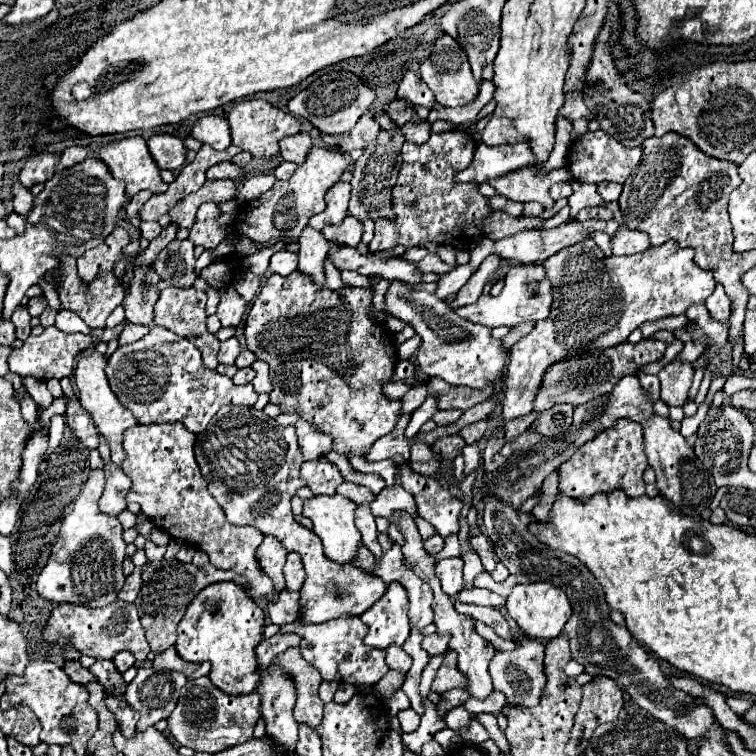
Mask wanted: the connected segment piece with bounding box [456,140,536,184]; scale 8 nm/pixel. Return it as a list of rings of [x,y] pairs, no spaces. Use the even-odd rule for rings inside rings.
[[[520,140],[516,144],[500,144],[500,146],[478,144],[472,166],[468,170],[458,172],[456,180],[482,184],[498,176],[516,172],[520,168],[530,168],[534,162],[536,158],[528,140]]]

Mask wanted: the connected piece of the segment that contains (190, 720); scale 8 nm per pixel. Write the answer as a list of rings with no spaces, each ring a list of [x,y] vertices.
[[[206,676],[188,678],[184,694],[168,718],[168,730],[180,742],[180,746],[188,746],[196,752],[216,754],[230,746],[250,740],[258,718],[260,718],[260,694],[258,692],[230,696],[214,688]]]

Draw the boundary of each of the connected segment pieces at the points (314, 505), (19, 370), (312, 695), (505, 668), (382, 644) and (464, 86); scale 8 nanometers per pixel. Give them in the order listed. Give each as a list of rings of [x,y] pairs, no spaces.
[[[334,494],[334,496],[314,496],[314,498],[304,500],[304,506],[302,506],[302,514],[314,522],[314,532],[322,540],[324,554],[330,560],[340,562],[340,564],[350,562],[356,556],[356,548],[358,548],[360,538],[362,538],[358,528],[354,526],[354,510],[356,510],[356,504],[352,500],[340,496],[340,494]]]
[[[126,321],[114,328],[105,328],[105,333],[101,336],[91,336],[88,334],[66,334],[66,332],[60,332],[56,326],[48,326],[40,336],[30,336],[20,348],[14,348],[10,358],[8,358],[8,366],[10,366],[10,372],[26,378],[26,376],[32,376],[32,378],[38,378],[38,380],[48,380],[48,378],[64,378],[64,376],[70,376],[76,368],[76,358],[82,350],[90,348],[100,341],[108,342],[113,337],[119,335],[125,325]]]
[[[288,648],[276,660],[274,666],[282,666],[288,674],[292,674],[296,682],[298,700],[294,706],[296,722],[306,722],[308,726],[318,726],[322,720],[322,706],[324,702],[318,698],[318,686],[322,682],[316,668],[312,668],[302,656],[300,648]]]
[[[528,640],[528,642],[522,642],[512,652],[496,652],[494,660],[490,662],[490,676],[492,676],[494,688],[500,688],[506,694],[510,704],[516,704],[518,708],[540,704],[540,696],[546,684],[544,644],[540,644],[538,640]]]
[[[400,582],[388,584],[384,596],[372,604],[360,618],[368,626],[364,642],[372,648],[386,650],[390,644],[402,646],[410,634],[408,594]]]
[[[444,34],[444,36],[440,36],[436,40],[434,52],[420,66],[420,76],[428,84],[428,88],[434,92],[436,102],[442,104],[442,106],[464,106],[464,104],[472,102],[476,98],[476,94],[478,94],[478,84],[472,78],[472,70],[470,70],[466,52],[448,34]]]

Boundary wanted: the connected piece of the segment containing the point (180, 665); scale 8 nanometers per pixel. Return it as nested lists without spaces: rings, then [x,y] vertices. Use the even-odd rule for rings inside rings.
[[[168,648],[168,650],[160,652],[160,654],[156,654],[152,662],[154,662],[156,670],[176,670],[176,672],[184,672],[186,676],[190,676],[200,666],[200,664],[186,662],[184,658],[180,658],[176,648]]]

